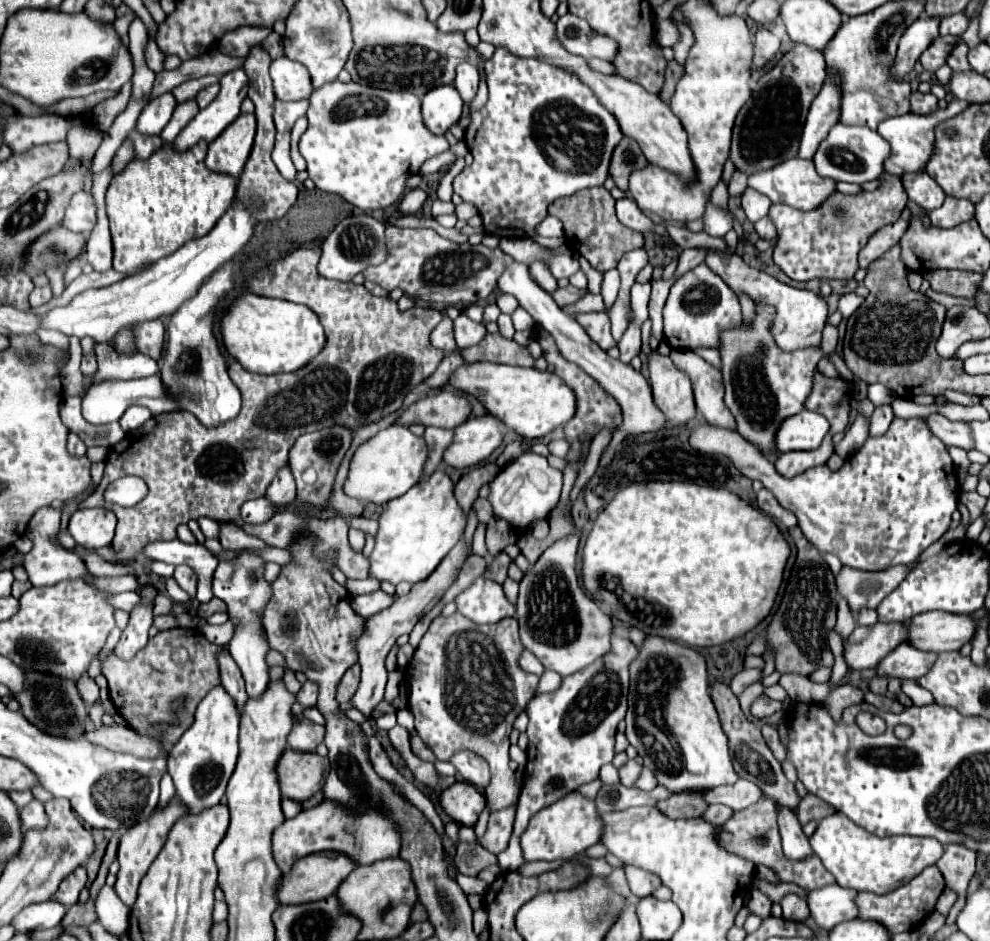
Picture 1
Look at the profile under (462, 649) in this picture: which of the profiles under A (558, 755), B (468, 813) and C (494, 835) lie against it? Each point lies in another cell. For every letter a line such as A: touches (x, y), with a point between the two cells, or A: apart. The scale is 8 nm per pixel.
A: touches (520, 791)
B: touches (485, 797)
C: touches (502, 809)

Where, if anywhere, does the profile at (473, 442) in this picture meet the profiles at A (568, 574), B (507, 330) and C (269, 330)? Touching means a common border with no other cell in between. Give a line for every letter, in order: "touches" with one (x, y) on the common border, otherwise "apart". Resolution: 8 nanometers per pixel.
A: apart
B: apart
C: apart

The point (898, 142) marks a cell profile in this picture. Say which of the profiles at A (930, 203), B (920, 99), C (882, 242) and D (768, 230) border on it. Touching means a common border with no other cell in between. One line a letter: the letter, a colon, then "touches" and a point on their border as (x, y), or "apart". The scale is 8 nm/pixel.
A: touches (912, 172)
B: touches (923, 114)
C: apart
D: apart

